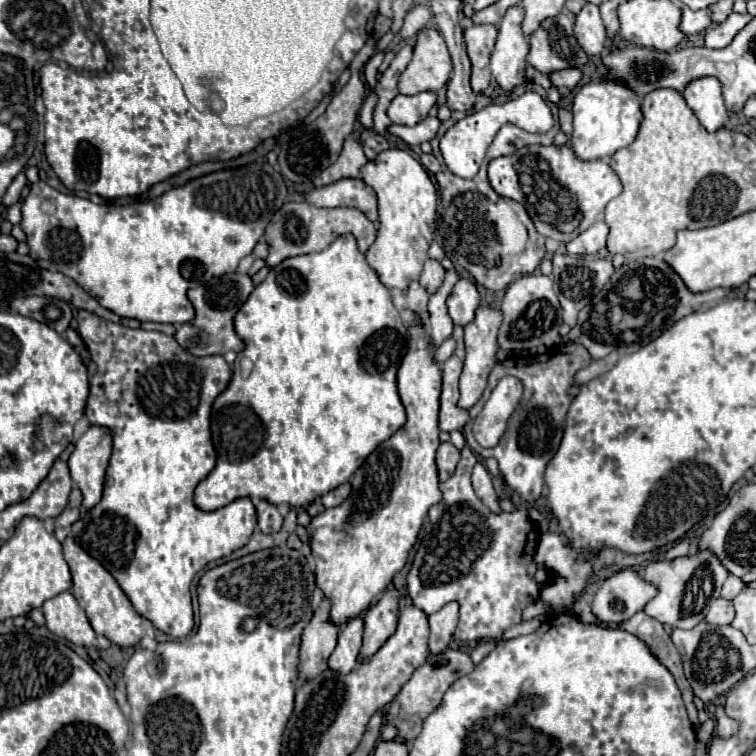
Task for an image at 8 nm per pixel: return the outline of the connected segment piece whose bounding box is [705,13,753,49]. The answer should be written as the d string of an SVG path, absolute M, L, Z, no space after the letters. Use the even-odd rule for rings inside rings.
M731 13L723 23L717 23L713 25L707 35L705 35L705 47L711 47L711 49L723 49L727 47L733 37L751 21L753 17L749 13L745 15L739 15L739 13Z

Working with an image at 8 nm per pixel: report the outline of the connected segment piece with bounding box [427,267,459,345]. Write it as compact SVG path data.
M455 267L447 269L441 289L435 295L431 295L431 299L429 299L427 327L429 327L429 335L431 335L433 345L441 345L443 339L451 337L451 333L453 333L453 323L451 323L451 317L447 315L445 301L447 301L447 295L451 293L451 287L457 283L457 279L459 279L459 273L455 271Z

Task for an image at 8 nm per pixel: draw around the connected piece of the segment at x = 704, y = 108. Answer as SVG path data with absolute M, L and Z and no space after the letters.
M715 77L693 79L691 83L687 83L683 97L707 131L715 131L725 125L727 109L723 103L719 79Z

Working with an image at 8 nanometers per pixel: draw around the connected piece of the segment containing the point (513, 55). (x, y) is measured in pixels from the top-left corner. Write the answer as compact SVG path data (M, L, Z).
M513 5L507 9L499 23L499 35L491 53L491 75L505 89L525 81L525 57L529 53L527 37L521 29L523 7Z

